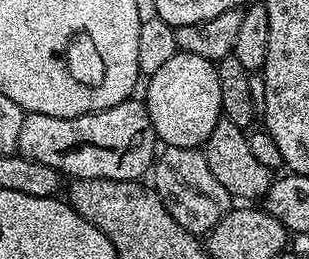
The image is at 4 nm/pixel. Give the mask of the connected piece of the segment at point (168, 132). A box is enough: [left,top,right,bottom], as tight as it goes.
[144,53,223,149]

